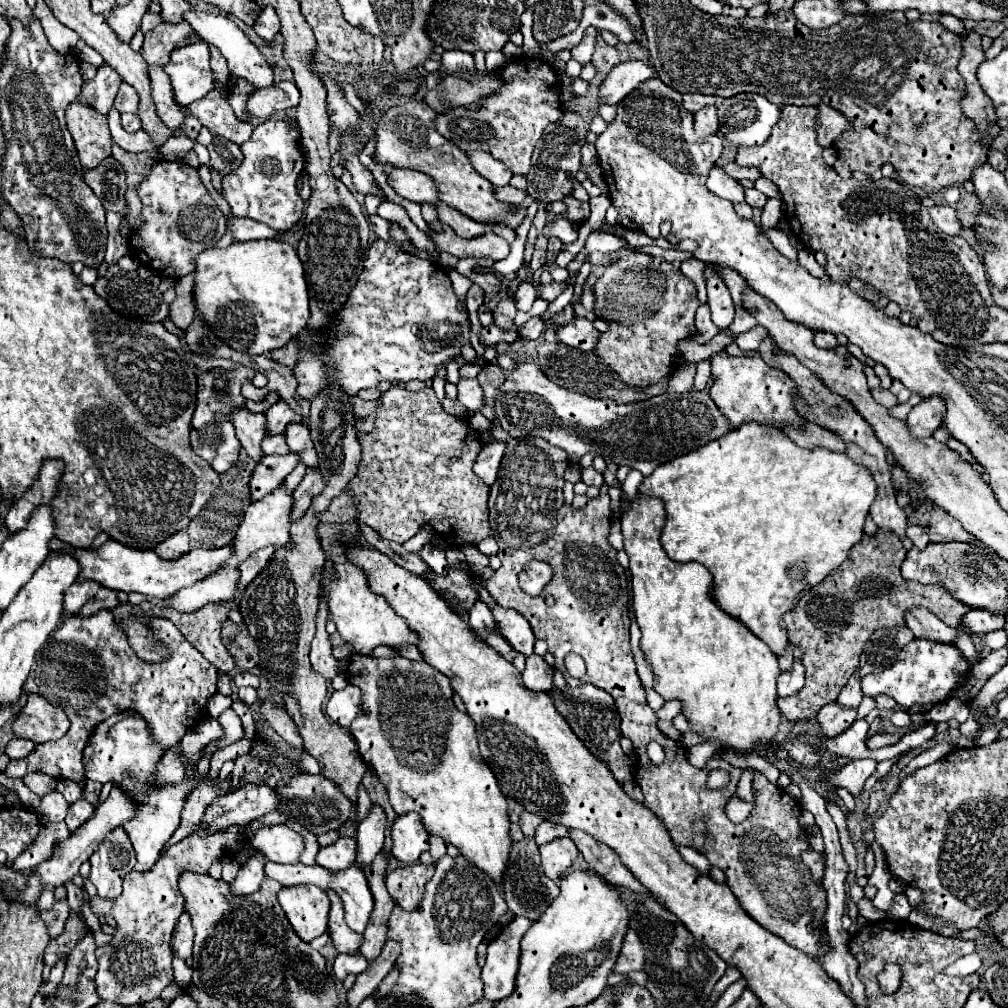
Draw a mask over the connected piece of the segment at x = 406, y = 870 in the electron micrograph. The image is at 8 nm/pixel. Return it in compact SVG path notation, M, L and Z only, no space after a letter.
M412 864L412 866L402 866L386 874L386 888L392 900L404 908L404 910L414 910L420 906L420 898L424 894L424 884L432 878L434 866L426 864Z

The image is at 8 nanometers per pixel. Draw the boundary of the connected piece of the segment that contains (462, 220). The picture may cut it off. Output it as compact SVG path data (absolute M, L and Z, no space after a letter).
M436 202L434 206L436 206L436 210L438 210L438 218L440 218L442 222L446 222L458 236L462 236L462 238L474 238L474 236L480 236L480 234L486 232L486 226L484 226L484 224L474 222L472 218L468 218L468 216L464 216L462 212L450 208L448 204Z

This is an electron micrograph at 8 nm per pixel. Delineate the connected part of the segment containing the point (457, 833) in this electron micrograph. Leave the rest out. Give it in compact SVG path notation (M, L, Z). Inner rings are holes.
M350 656L346 680L362 690L360 708L364 714L350 724L350 734L358 744L364 762L374 768L376 776L388 790L388 802L396 814L418 812L430 834L442 836L446 844L454 844L464 858L482 868L496 884L502 884L508 854L512 848L508 800L502 794L492 770L480 756L474 722L452 702L450 680L426 662L412 662L402 656L374 658Z

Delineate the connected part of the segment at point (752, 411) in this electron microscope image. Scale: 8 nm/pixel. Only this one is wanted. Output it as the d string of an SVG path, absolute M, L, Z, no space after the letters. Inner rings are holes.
M718 352L712 356L712 376L714 386L708 390L710 398L716 402L720 412L730 422L730 428L738 428L744 422L758 422L762 426L782 430L784 424L794 428L802 428L804 418L794 408L794 396L798 392L796 384L788 374L770 368L758 354L754 356L726 356L726 352Z

